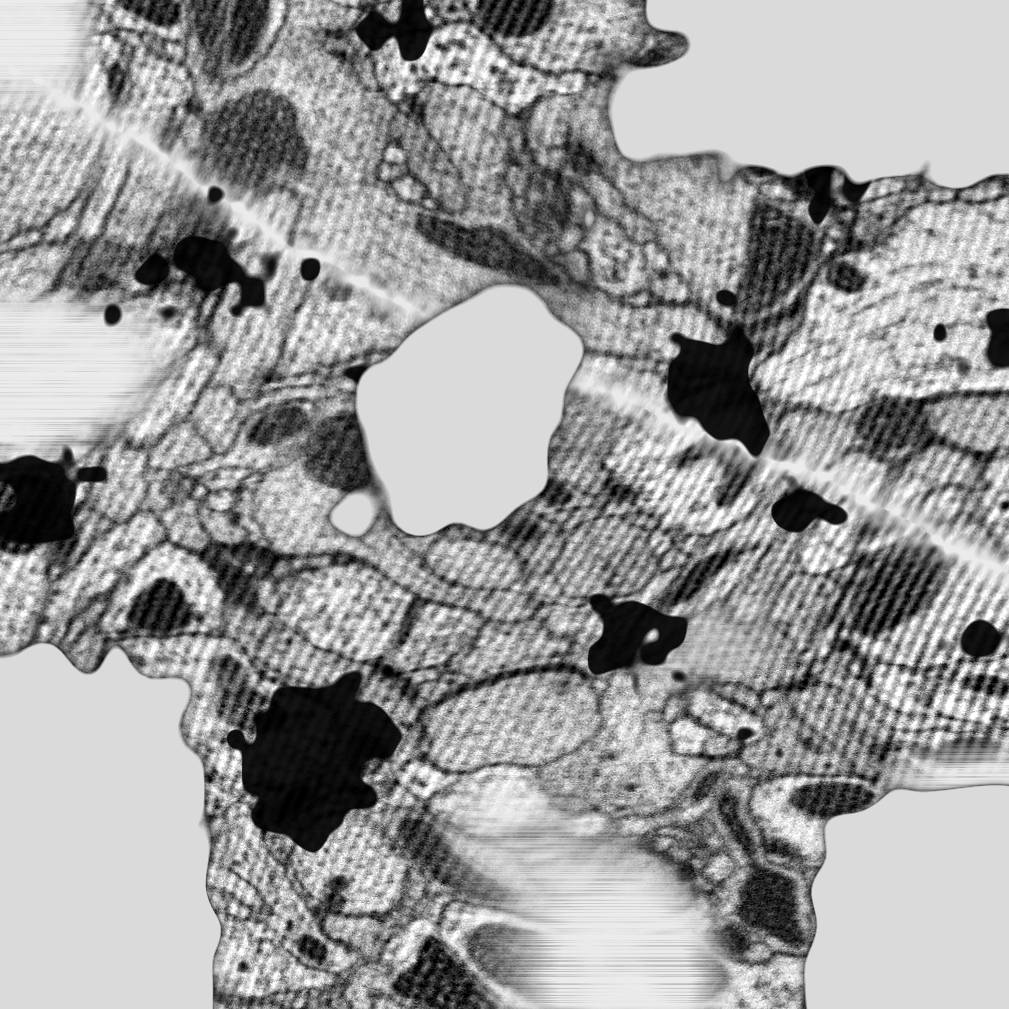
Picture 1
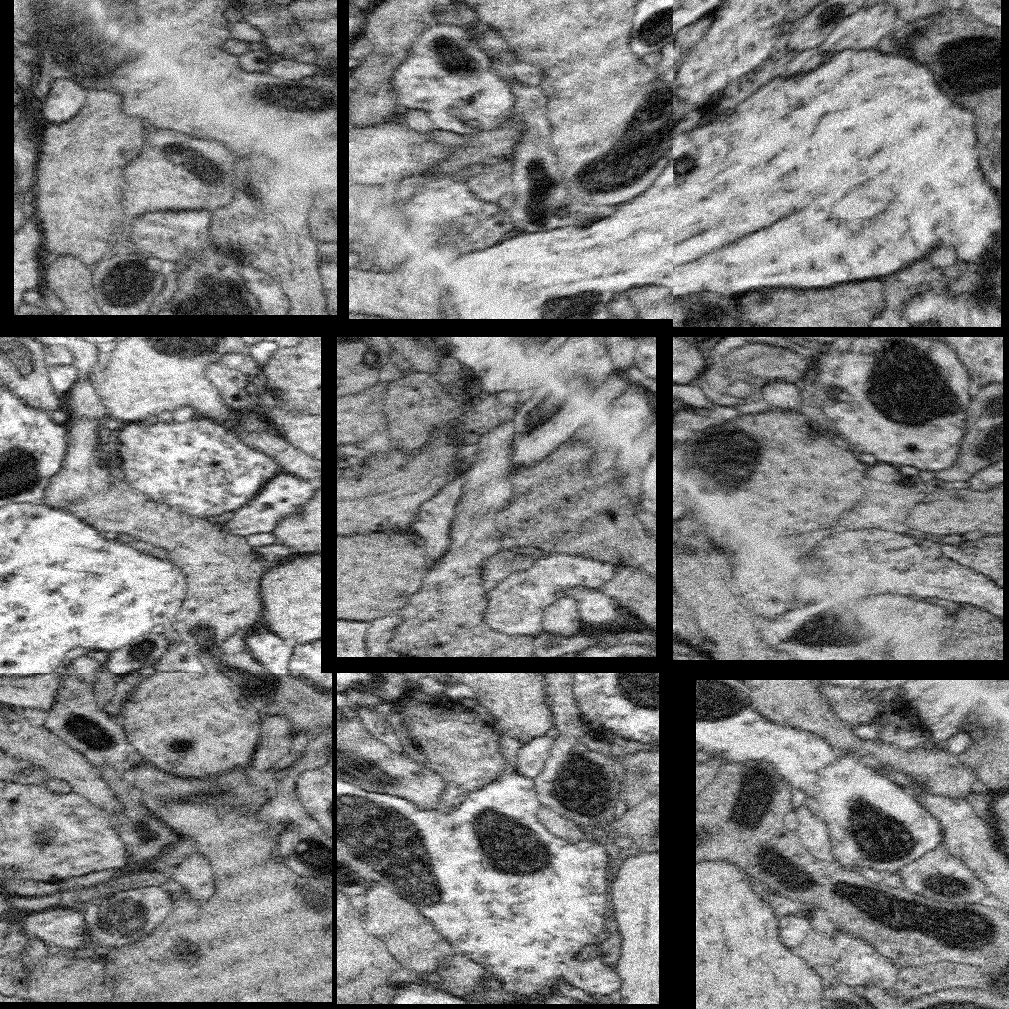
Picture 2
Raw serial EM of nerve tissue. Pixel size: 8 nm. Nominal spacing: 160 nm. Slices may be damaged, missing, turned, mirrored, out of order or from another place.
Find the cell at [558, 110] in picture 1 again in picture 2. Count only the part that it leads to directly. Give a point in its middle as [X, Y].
[391, 24]

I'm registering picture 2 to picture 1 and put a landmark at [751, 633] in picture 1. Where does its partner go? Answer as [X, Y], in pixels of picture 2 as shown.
[584, 497]

